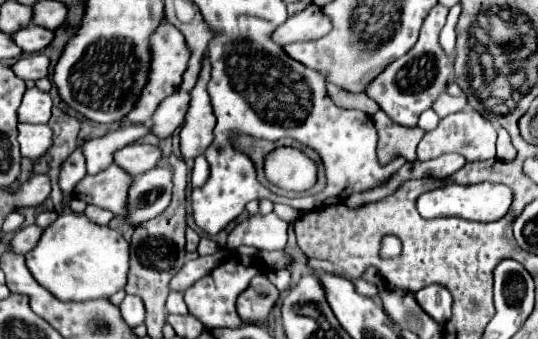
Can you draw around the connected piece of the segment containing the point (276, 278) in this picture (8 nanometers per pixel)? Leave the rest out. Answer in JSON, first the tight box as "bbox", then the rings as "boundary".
{"bbox":[269,269,291,291],"boundary":[[[279,269],[279,271],[273,271],[273,273],[269,273],[269,281],[279,289],[279,291],[285,291],[287,287],[289,287],[289,281],[291,281],[291,277],[289,277],[289,273],[285,271],[285,269]]]}

